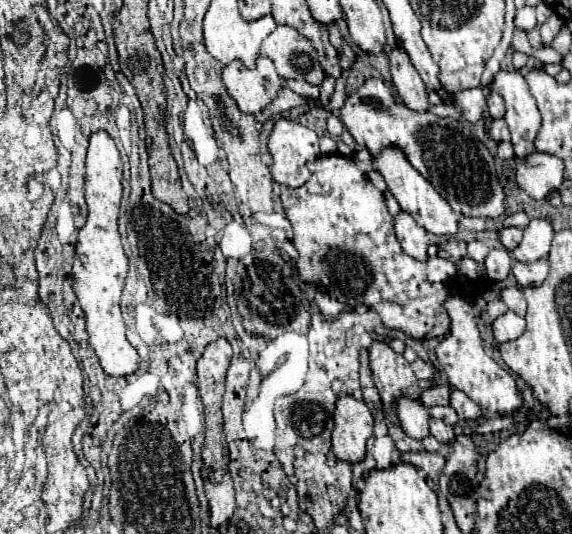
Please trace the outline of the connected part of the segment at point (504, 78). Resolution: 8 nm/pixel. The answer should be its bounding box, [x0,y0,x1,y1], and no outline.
[491,72,541,158]

